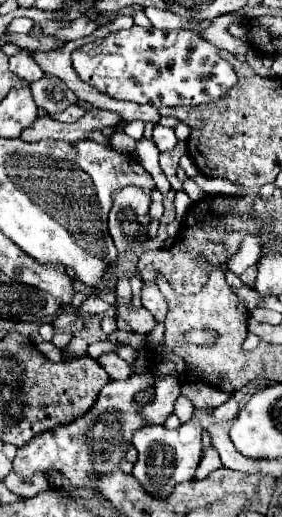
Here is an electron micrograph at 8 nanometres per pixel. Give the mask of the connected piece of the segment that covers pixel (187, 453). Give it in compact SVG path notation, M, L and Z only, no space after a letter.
M189 420L187 424L181 424L175 430L167 430L165 426L151 426L141 428L133 436L133 446L139 452L139 460L133 468L133 476L147 488L153 496L169 496L171 488L179 482L193 480L197 464L201 460L201 424L195 420Z

